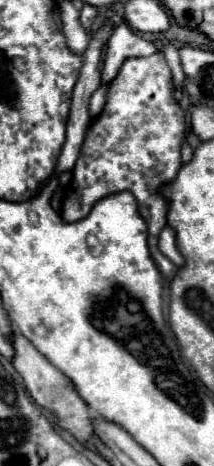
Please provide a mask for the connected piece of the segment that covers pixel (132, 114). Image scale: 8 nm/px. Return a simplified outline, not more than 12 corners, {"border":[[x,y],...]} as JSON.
{"border":[[163,52],[107,84],[59,212],[77,222],[129,190],[149,252],[167,226],[159,188],[181,168],[185,112]]}

